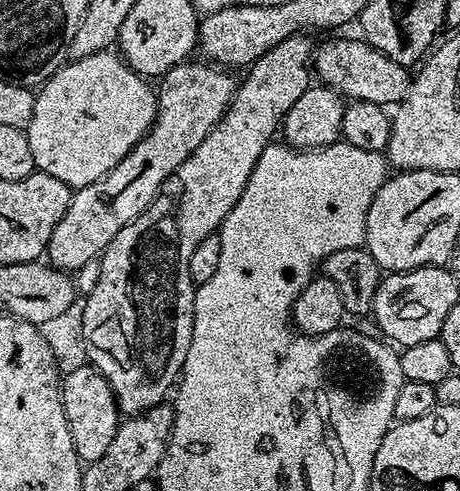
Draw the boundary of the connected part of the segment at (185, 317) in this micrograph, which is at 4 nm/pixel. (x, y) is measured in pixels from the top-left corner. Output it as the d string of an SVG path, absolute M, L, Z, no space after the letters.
M307 34L285 38L285 42L277 42L277 46L273 46L260 60L255 61L254 64L246 69L247 77L243 81L241 79L238 81L231 98L231 105L227 107L223 117L213 126L213 130L209 130L209 134L205 134L205 142L201 142L201 146L197 146L197 150L193 150L193 154L189 154L189 158L185 158L185 162L181 162L181 166L177 166L177 170L173 170L171 177L159 189L159 194L155 197L155 201L136 220L129 222L129 226L125 226L117 234L117 238L113 238L113 242L109 242L109 246L104 250L99 260L101 278L97 278L97 286L93 286L93 290L86 293L84 299L87 301L83 304L83 318L81 317L83 338L87 347L87 359L90 367L96 368L107 379L115 395L115 401L120 413L124 417L137 416L140 412L148 412L153 406L164 403L168 399L169 393L176 387L183 370L183 363L189 354L191 339L193 338L195 289L197 286L189 278L189 257L193 254L193 249L201 243L201 238L216 235L219 229L223 227L223 219L229 214L229 210L233 210L237 198L241 198L241 194L249 182L249 174L253 174L253 166L257 166L257 158L261 158L261 154L266 150L268 144L276 139L277 129L282 125L283 117L297 98L301 97L301 94L305 94L307 88L312 83L313 44L311 48L311 38Z

